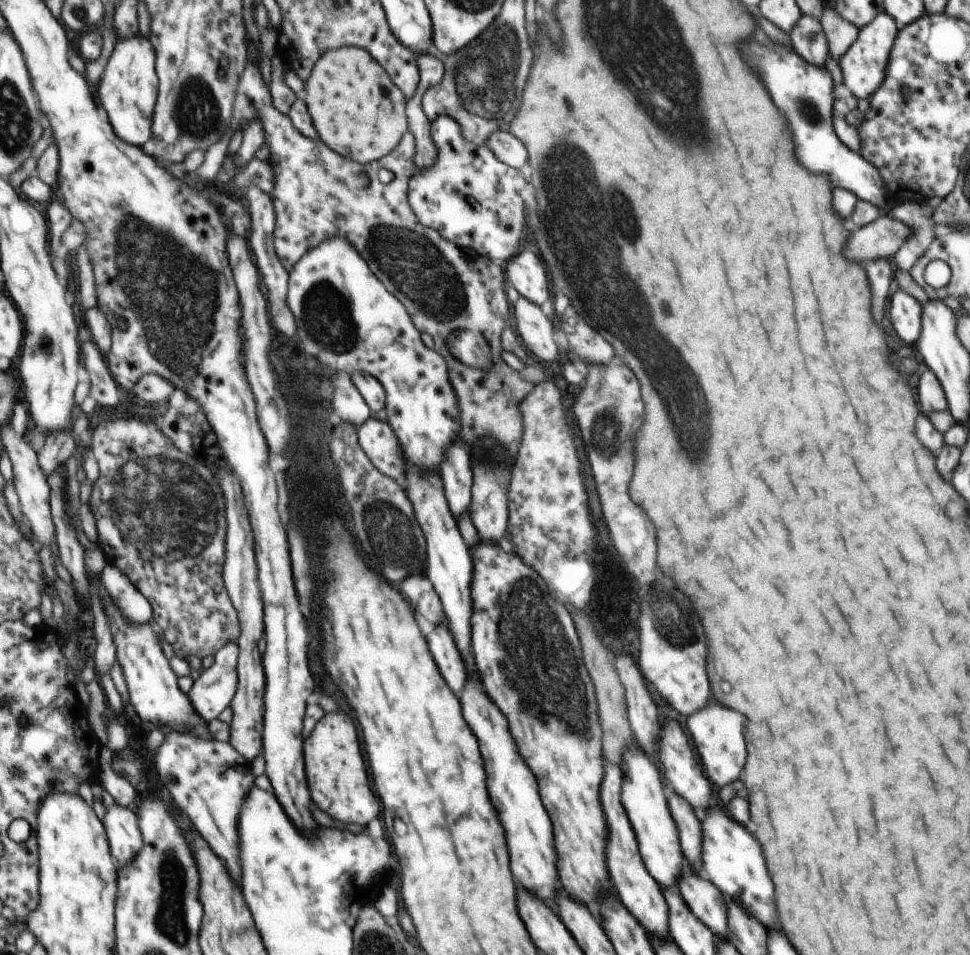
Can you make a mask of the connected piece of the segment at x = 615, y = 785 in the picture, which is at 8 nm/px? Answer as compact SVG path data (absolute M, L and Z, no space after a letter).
M607 763L607 776L603 776L603 808L607 808L607 824L611 824L611 844L607 844L607 866L611 868L611 878L609 880L615 880L615 896L625 905L630 911L631 916L638 921L640 925L645 929L649 937L661 937L666 939L669 937L668 930L668 906L666 904L663 892L660 886L649 876L647 870L643 866L639 851L637 835L633 832L629 819L625 814L623 805L620 799L621 788L621 771L618 765Z

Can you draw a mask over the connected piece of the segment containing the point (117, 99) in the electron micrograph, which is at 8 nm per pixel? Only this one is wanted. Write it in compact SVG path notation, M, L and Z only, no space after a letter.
M137 32L132 37L118 38L104 74L97 84L98 100L107 112L107 119L115 132L135 146L143 146L152 138L154 108L158 103L160 80L157 71L157 56L150 37Z

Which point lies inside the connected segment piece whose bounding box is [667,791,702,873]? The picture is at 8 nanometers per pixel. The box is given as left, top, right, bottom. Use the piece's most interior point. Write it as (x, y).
(687, 820)

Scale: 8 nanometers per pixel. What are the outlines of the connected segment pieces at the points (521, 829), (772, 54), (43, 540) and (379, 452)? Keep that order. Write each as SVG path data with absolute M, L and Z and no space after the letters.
M479 679L467 680L463 696L459 696L459 700L463 700L463 716L467 716L467 724L475 728L475 736L479 736L479 744L483 744L483 760L487 760L487 788L491 788L491 800L499 804L503 824L507 824L507 840L511 840L511 872L515 872L515 882L547 902L553 898L557 886L552 824L549 824L547 811L539 802L538 784L521 760L503 714L489 698Z
M747 42L741 46L743 60L755 70L755 74L763 80L767 92L771 92L771 100L783 116L787 116L787 124L793 132L795 140L795 156L803 168L813 174L829 177L834 187L849 189L859 200L867 201L878 208L881 215L887 215L894 204L886 198L881 173L865 160L861 153L849 150L833 134L831 128L831 78L825 67L807 64L800 56L793 54L789 48L777 46L771 50L767 44Z
M13 422L2 428L3 444L13 466L13 483L19 496L19 504L22 509L23 518L29 524L33 538L39 546L50 545L53 536L57 535L51 508L50 478L40 464L38 453L33 450L26 436L21 436L14 427Z
M371 416L357 427L358 443L371 464L385 476L399 480L405 486L405 462L402 449L393 430L386 422Z

